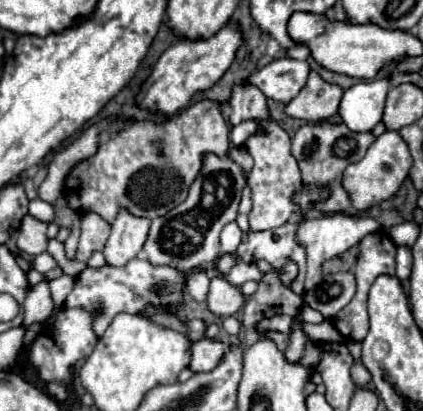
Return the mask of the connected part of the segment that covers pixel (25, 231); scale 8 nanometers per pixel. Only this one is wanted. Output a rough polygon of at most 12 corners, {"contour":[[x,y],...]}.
{"contour":[[25,215],[19,251],[39,255],[47,249],[47,223]]}

